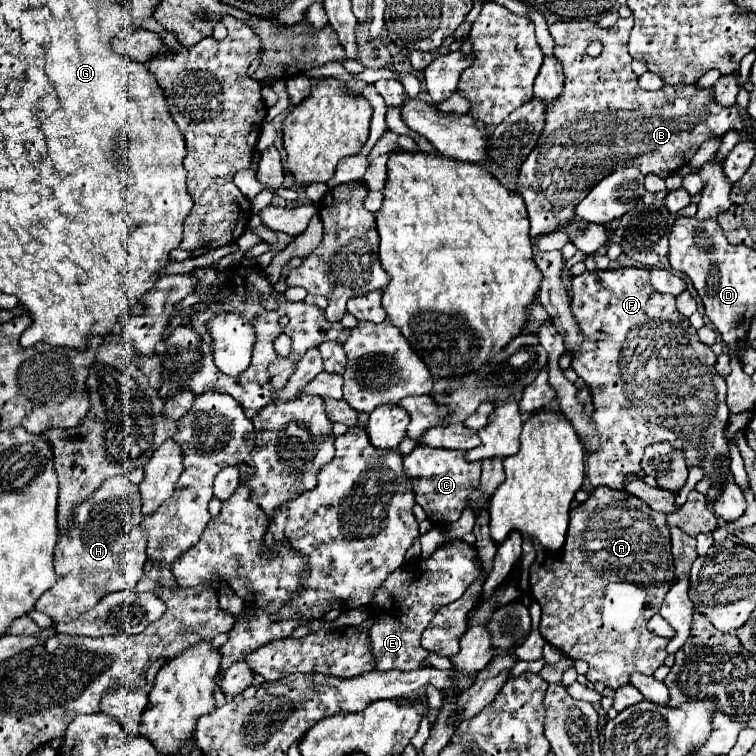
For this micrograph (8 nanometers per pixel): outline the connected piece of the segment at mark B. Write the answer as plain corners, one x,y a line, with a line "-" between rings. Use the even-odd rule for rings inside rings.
618,18
618,22
604,30
598,24
592,24
588,20
570,20
570,22
558,22
550,26
550,34
556,40
554,56
560,60
564,70
564,90
560,94
560,100
556,100
546,110
546,126
526,158
526,162
520,168
516,192
524,198
524,204
528,208
530,218
530,238
532,242
538,236
556,232
558,226
568,226
574,220
576,210
576,194
588,192
602,180
602,176
608,176
610,172
624,168
624,166
636,166
642,174
656,174
660,178
668,178
672,172
680,170
690,156
700,148
704,140
710,136
722,136
728,130
744,130
744,120
736,106
720,106
714,100
714,88
700,88
696,84
676,84
676,86
664,86
656,92
646,92
638,86
636,74
630,68
632,56
628,52
628,38
630,30
634,26
634,18
-
592,40
600,40
604,44
604,50
598,58
592,58
586,54
586,48

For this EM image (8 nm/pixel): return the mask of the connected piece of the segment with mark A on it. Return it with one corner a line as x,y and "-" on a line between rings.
596,486
588,500
570,512
570,526
562,556
558,556
558,560
552,556
544,564
534,562
530,568
532,596
542,606
540,634
568,658
586,660
590,664
586,674
590,682
604,682
604,686
616,690
630,684
632,672
652,676
668,656
668,640
652,634
646,624
654,614
658,614
670,584
674,584
674,578
666,514
652,510
644,500
624,490

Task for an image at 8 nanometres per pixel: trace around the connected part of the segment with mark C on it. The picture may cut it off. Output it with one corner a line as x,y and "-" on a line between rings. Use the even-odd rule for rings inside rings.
418,444
408,456
404,456
404,472
414,480
416,502
424,508
432,524
450,524
456,522
470,498
480,488
482,460
468,462
466,450
446,450

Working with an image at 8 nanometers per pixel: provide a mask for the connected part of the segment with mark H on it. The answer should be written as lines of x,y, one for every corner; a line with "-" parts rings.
126,476
108,478
86,500
74,508
74,522
70,532
62,536
54,550
56,584
44,592
36,610
44,612
58,622
72,622
86,610
94,608
100,598
116,590
130,590
142,578
142,566
146,562
146,534
140,528
140,490

